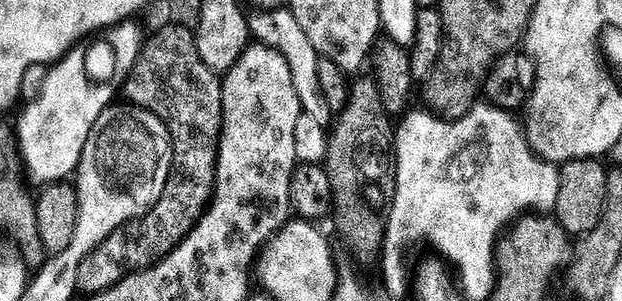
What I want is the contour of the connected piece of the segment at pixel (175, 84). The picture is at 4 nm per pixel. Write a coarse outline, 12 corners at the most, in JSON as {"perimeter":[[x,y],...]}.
{"perimeter":[[193,29],[145,39],[122,96],[161,120],[172,144],[220,140],[221,77]]}

